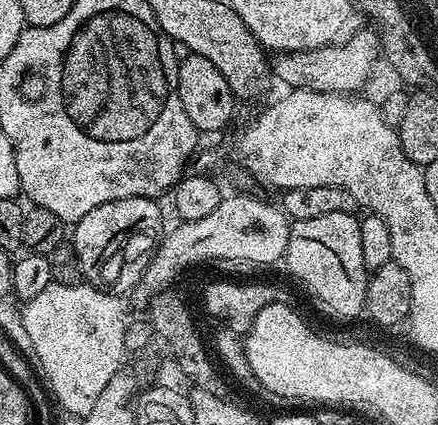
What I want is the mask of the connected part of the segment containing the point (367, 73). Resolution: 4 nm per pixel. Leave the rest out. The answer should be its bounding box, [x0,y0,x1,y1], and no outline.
[270,31,382,93]

